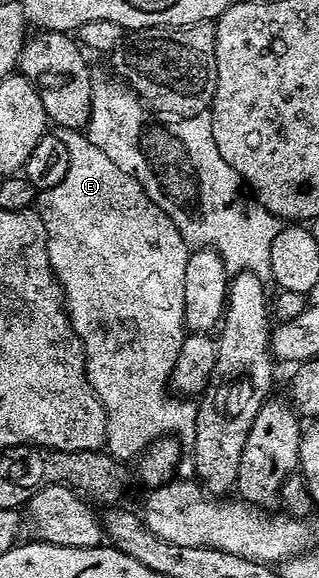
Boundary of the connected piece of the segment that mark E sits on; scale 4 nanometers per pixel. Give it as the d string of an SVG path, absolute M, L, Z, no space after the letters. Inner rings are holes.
M58 128L56 135L60 138L60 142L70 146L70 165L64 182L56 182L56 186L45 189L40 196L40 204L43 204L43 206L41 205L41 214L46 231L48 262L52 266L58 285L62 287L62 299L66 305L66 312L70 315L72 326L84 346L86 377L92 386L94 395L98 397L106 411L105 447L111 456L117 456L119 461L128 462L132 456L134 458L144 453L154 440L158 440L167 434L173 434L186 442L193 441L198 405L190 398L175 398L168 391L170 376L173 373L173 367L176 366L177 355L180 354L181 344L188 335L186 319L184 318L184 266L187 258L190 257L191 249L180 238L180 232L176 230L174 223L168 218L168 214L164 214L164 210L160 210L160 206L156 206L156 202L148 196L141 182L128 174L124 174L124 170L120 170L120 166L116 166L116 162L112 162L112 158L106 157L96 146L92 146L92 142L85 134L73 128Z

